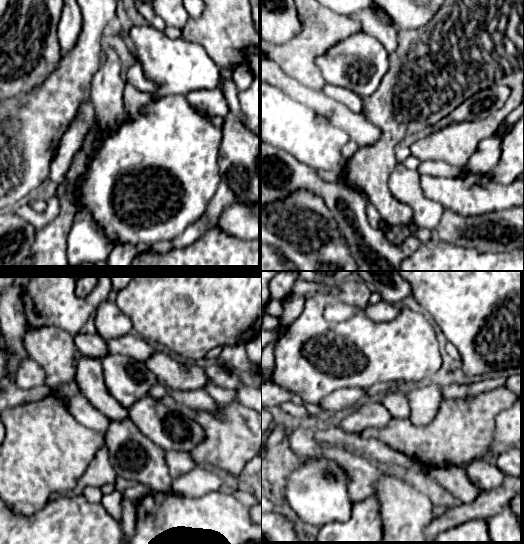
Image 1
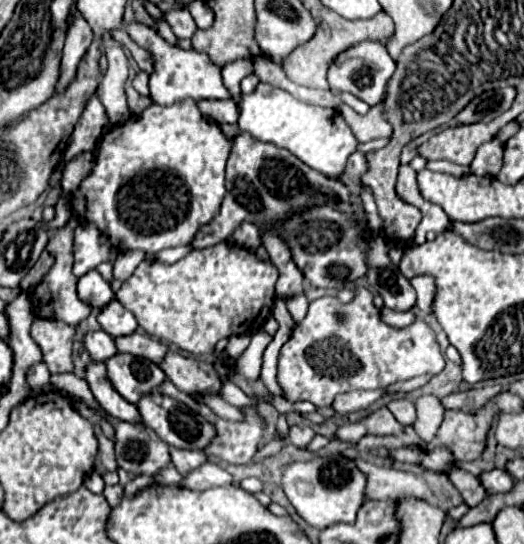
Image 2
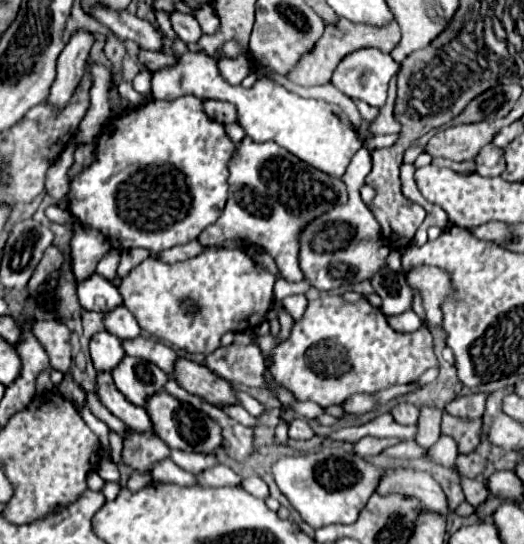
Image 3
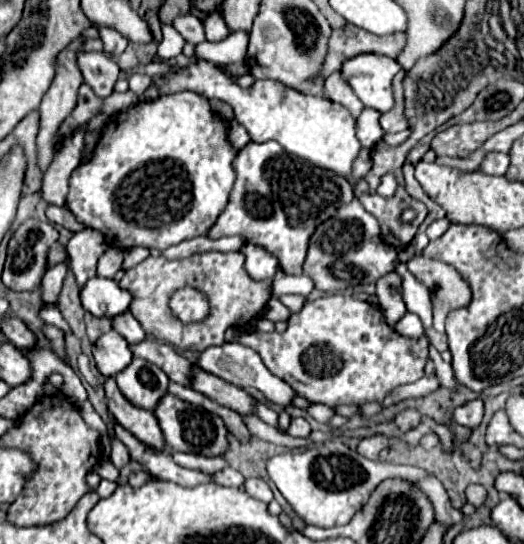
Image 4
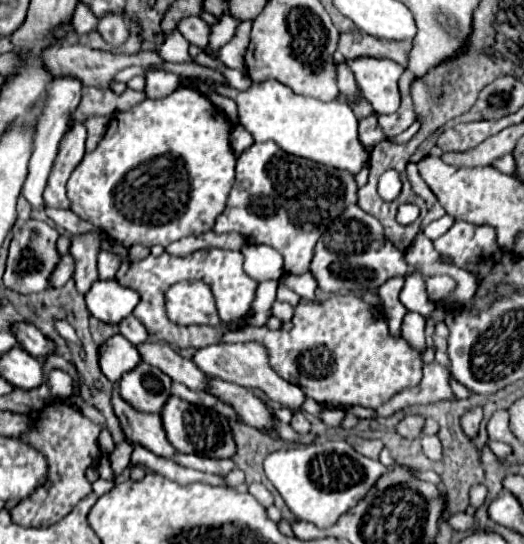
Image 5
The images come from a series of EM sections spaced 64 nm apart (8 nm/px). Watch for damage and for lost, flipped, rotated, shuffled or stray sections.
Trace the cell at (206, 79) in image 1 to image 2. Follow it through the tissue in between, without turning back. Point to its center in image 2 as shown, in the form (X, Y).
(180, 74)

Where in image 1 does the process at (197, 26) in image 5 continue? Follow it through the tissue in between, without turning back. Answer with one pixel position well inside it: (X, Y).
(168, 5)

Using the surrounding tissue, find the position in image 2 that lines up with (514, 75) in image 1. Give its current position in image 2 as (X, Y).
(515, 77)

